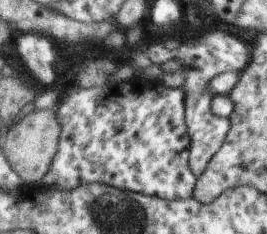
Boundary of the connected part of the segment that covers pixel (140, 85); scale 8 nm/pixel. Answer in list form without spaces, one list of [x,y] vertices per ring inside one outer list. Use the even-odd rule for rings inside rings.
[[[136,78],[130,80],[122,80],[112,82],[108,87],[96,86],[93,88],[79,88],[78,86],[62,87],[60,93],[59,104],[55,106],[59,122],[61,123],[61,136],[59,137],[59,150],[55,160],[50,166],[49,172],[41,179],[41,183],[36,183],[36,187],[46,193],[51,192],[72,192],[78,186],[101,183],[120,188],[121,190],[130,190],[147,196],[156,196],[168,201],[176,199],[188,200],[193,197],[196,192],[196,175],[190,167],[189,159],[191,156],[191,135],[189,134],[189,125],[187,124],[186,117],[184,117],[184,90],[169,88],[166,84],[162,83],[160,79],[150,78]]]

